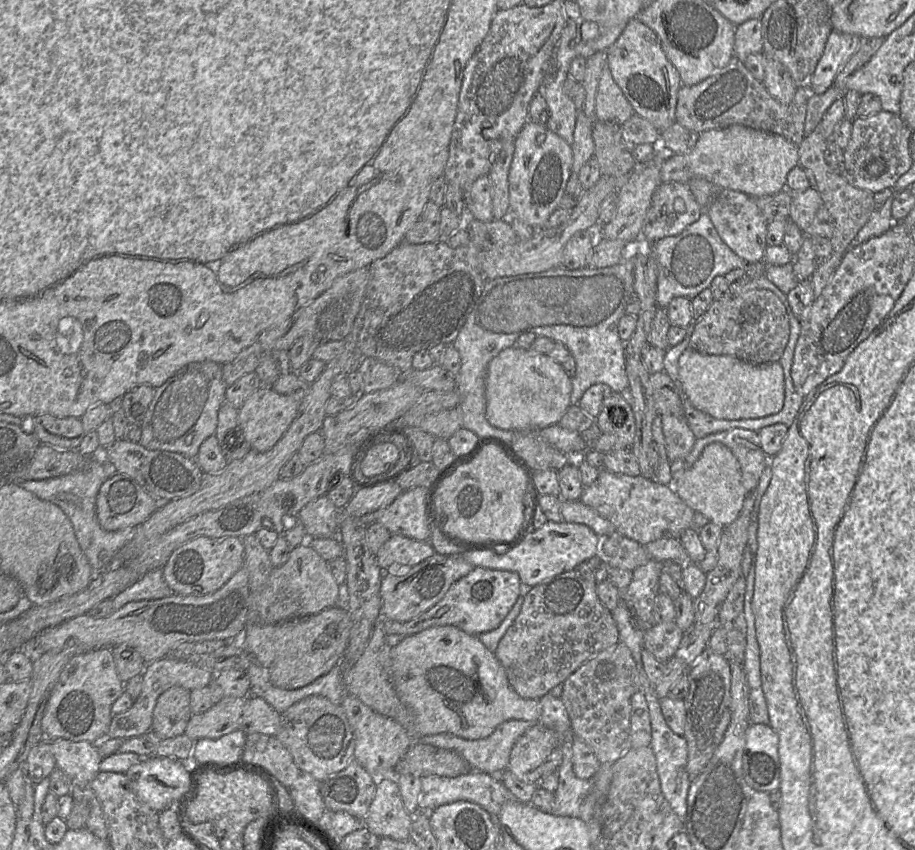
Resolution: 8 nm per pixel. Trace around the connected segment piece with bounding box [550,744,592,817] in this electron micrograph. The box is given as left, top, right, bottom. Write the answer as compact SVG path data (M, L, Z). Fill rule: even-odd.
M561 744L562 762L558 769L559 784L554 792L550 813L558 816L578 817L580 805L591 789L591 779L580 779L572 765L571 744Z

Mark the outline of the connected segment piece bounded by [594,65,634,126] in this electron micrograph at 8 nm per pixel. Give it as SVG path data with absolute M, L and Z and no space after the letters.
M604 66L595 99L595 121L621 126L634 114L620 88L614 82L610 69Z

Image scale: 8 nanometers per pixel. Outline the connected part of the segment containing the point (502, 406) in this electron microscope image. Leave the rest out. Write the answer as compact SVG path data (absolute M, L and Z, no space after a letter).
M510 347L488 364L485 381L486 418L495 428L514 432L539 431L558 424L571 405L572 379L548 355Z

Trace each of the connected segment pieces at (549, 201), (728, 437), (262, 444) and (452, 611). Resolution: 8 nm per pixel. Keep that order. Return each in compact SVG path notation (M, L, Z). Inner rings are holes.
M527 121L515 139L510 165L510 214L534 229L541 229L550 215L562 204L562 197L572 173L571 145L546 126Z
M734 428L696 439L691 451L683 458L685 468L691 468L704 447L712 442L720 442L732 451L740 465L743 487L752 492L770 459L762 450L758 432Z
M261 385L238 410L238 428L251 450L265 452L271 449L290 426L298 411L299 401Z
M474 567L469 574L454 582L435 606L420 616L407 622L382 617L384 632L387 635L398 634L406 637L434 626L450 625L468 635L478 636L500 625L519 597L520 584L521 580L517 573Z

